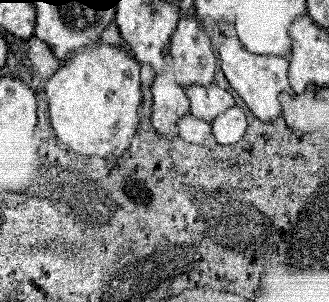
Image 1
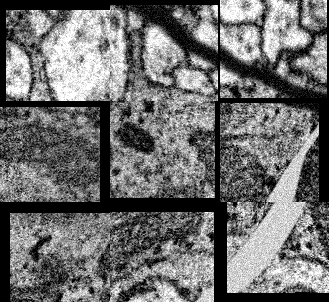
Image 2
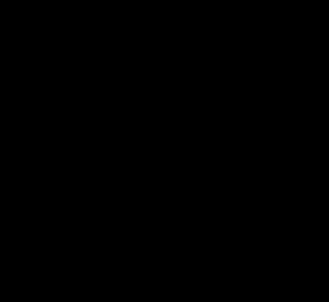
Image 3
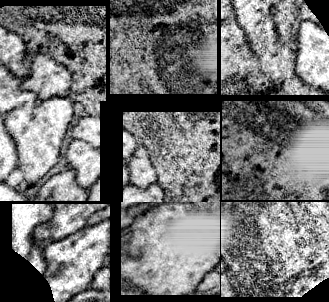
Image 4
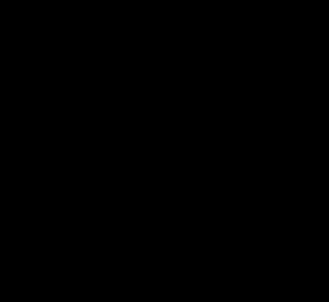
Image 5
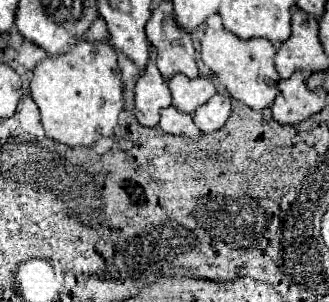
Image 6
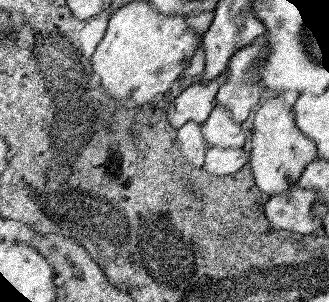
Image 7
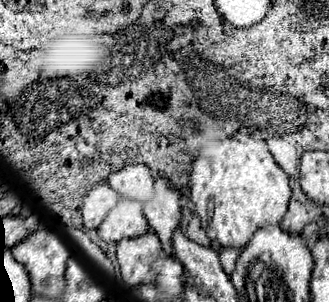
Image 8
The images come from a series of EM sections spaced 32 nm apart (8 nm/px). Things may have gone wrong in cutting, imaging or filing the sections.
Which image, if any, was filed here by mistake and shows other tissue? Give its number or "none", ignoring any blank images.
none

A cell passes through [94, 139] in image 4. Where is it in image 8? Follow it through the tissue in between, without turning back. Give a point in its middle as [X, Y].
[97, 200]

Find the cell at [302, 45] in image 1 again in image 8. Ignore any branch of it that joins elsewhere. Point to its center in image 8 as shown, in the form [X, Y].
[46, 253]

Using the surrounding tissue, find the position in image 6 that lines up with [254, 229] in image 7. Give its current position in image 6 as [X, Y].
[283, 143]

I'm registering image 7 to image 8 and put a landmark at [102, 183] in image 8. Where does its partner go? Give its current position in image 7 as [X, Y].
[205, 171]

